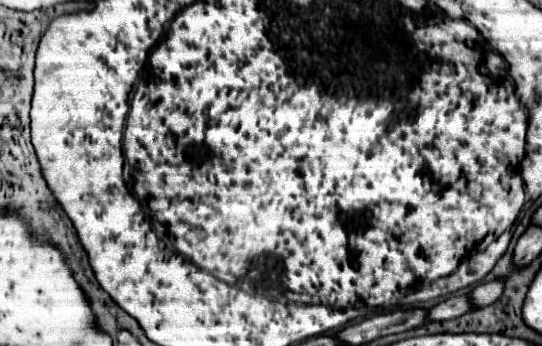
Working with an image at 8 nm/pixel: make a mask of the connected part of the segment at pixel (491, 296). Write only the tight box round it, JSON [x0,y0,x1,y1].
[471,279,505,307]

